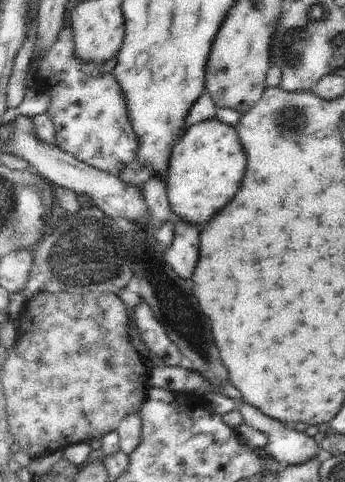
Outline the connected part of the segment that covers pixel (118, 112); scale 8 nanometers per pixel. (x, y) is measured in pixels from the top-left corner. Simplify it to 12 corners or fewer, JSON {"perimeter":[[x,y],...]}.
{"perimeter":[[72,26],[40,62],[57,144],[115,175],[141,138],[113,72]]}

